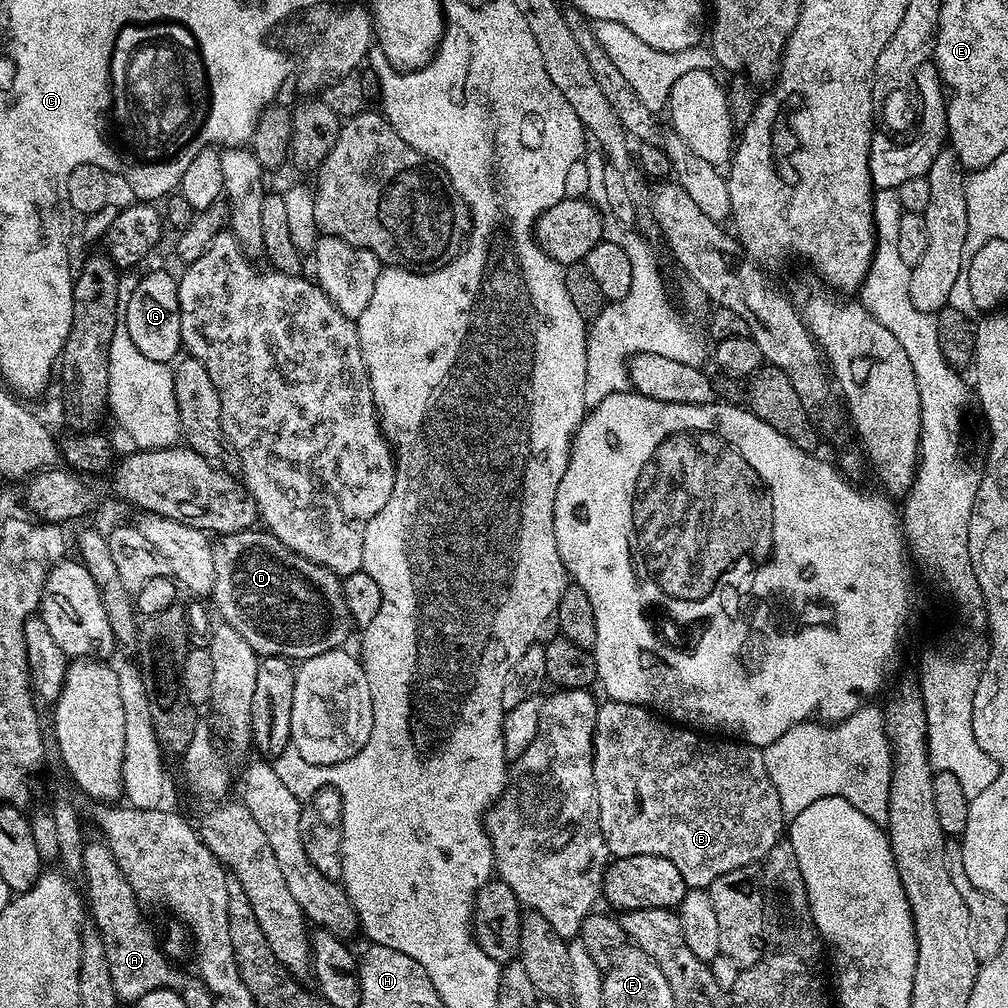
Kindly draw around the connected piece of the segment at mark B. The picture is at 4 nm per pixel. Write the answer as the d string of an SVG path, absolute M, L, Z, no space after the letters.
M605 699L596 710L596 729L592 739L592 769L594 770L594 786L598 798L600 829L609 853L616 858L622 856L661 856L666 858L670 862L674 862L674 866L678 866L678 874L682 874L688 888L707 890L714 882L714 878L727 872L740 872L747 864L752 864L755 860L756 863L763 861L764 855L785 835L786 818L782 814L782 802L778 802L778 790L774 790L774 782L770 782L770 774L766 774L763 751L755 744L733 742L728 738L708 739L699 731L677 726L665 717L637 704Z

